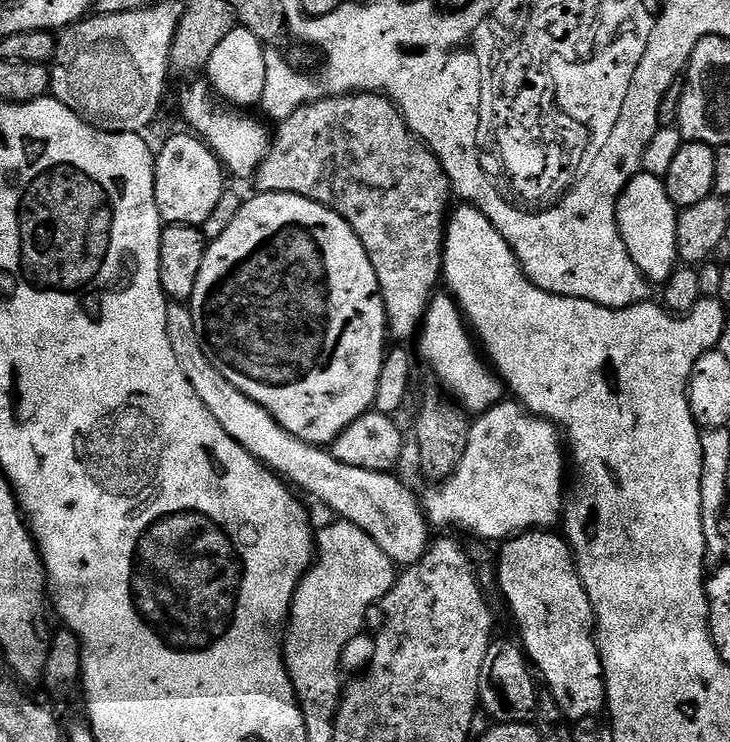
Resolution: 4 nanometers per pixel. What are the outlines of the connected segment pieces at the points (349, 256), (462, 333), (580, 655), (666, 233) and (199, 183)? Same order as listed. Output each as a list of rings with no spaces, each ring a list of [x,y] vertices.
[[[262,192],[245,199],[242,210],[238,210],[238,218],[222,234],[222,238],[211,241],[206,250],[206,258],[202,258],[202,271],[198,273],[198,286],[194,286],[194,294],[190,307],[194,314],[194,326],[198,326],[198,338],[202,342],[205,354],[214,362],[229,382],[234,382],[246,398],[258,402],[280,425],[294,438],[307,444],[330,446],[346,430],[348,426],[362,414],[366,414],[375,405],[378,390],[378,374],[382,374],[382,362],[386,345],[389,343],[388,315],[384,309],[384,299],[378,286],[378,274],[374,274],[374,266],[370,266],[370,258],[358,242],[358,234],[350,230],[350,226],[337,212],[322,206],[313,200],[302,198],[298,194],[282,194],[281,192]]]
[[[437,295],[429,303],[428,310],[424,314],[424,323],[418,333],[420,356],[432,367],[433,374],[444,383],[443,391],[465,413],[487,412],[489,408],[505,399],[506,385],[482,355],[456,301],[451,295],[443,295]]]
[[[533,530],[531,532],[522,532],[519,536],[511,537],[499,545],[500,556],[498,552],[498,563],[496,564],[496,574],[498,577],[499,595],[504,595],[504,600],[508,603],[508,608],[512,611],[512,616],[516,619],[516,624],[520,627],[519,639],[522,641],[522,647],[531,663],[534,665],[535,671],[548,683],[547,691],[558,702],[558,706],[562,710],[564,717],[569,722],[588,722],[599,712],[605,711],[608,703],[608,691],[606,690],[606,682],[604,681],[604,667],[602,666],[602,658],[600,657],[600,645],[596,642],[596,615],[592,609],[590,598],[586,594],[586,586],[582,582],[579,572],[576,570],[576,557],[572,554],[572,548],[569,546],[567,539],[563,535],[557,534],[552,530]]]
[[[641,170],[616,198],[616,217],[622,242],[634,258],[634,266],[653,285],[663,285],[678,267],[678,209],[666,194],[663,179]]]
[[[187,135],[170,137],[155,153],[154,198],[158,214],[165,225],[204,225],[206,218],[210,218],[210,213],[214,211],[214,206],[218,206],[218,198],[222,198],[226,190],[226,169],[221,160],[199,136]]]

